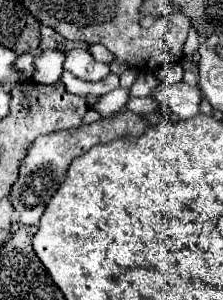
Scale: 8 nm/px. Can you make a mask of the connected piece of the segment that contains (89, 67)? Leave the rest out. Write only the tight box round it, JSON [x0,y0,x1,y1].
[64,48,110,82]

